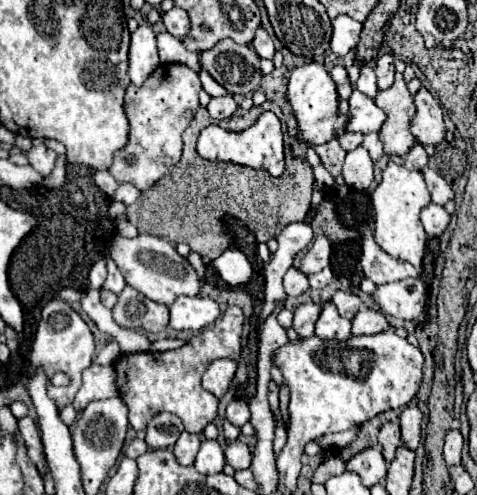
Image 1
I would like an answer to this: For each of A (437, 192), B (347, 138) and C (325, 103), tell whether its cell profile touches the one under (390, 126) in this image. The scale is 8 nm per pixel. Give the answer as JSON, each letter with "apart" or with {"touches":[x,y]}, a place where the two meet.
{"A":"apart","B":"apart","C":"apart"}

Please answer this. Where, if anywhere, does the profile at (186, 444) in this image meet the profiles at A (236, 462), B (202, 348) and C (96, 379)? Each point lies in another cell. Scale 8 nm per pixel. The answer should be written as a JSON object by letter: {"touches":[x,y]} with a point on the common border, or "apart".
{"A":"apart","B":{"touches":[192,433]},"C":"apart"}

